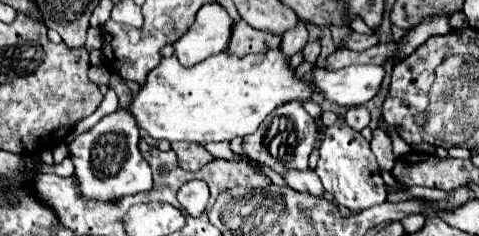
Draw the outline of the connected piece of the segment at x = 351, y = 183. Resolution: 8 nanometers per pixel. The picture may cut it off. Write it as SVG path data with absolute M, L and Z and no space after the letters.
M342 117L332 127L328 127L326 139L320 147L320 161L314 171L334 201L342 207L348 207L352 213L360 213L386 201L388 187L380 175L380 167L370 149L370 143L358 131L350 129Z

